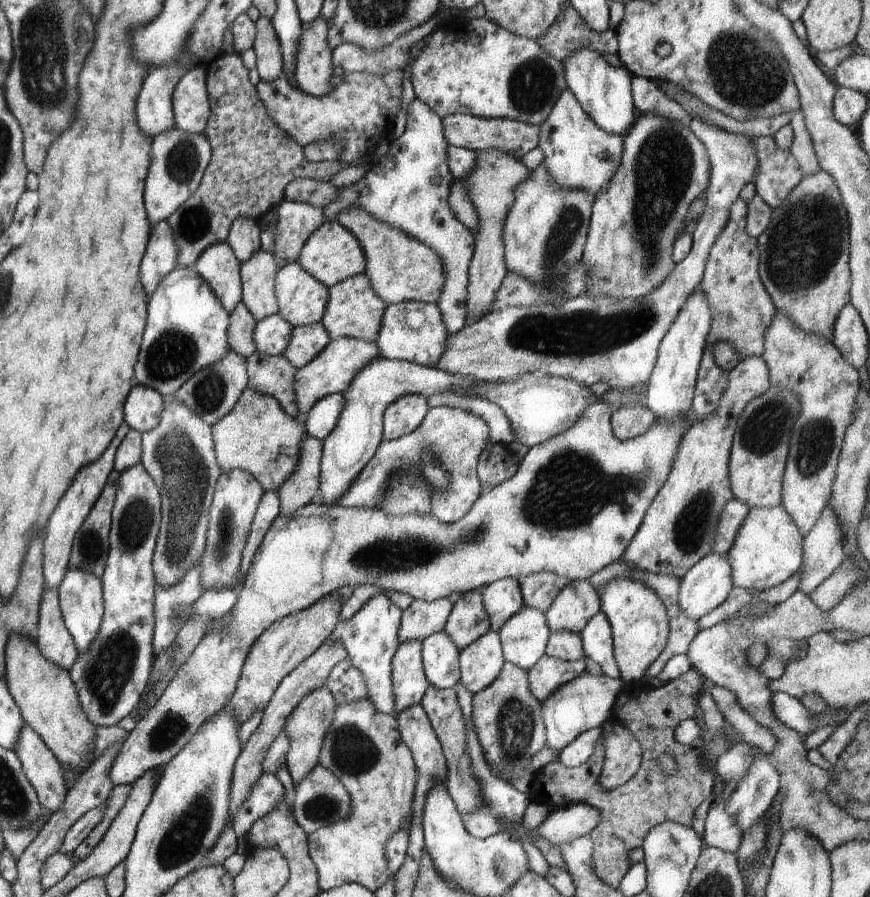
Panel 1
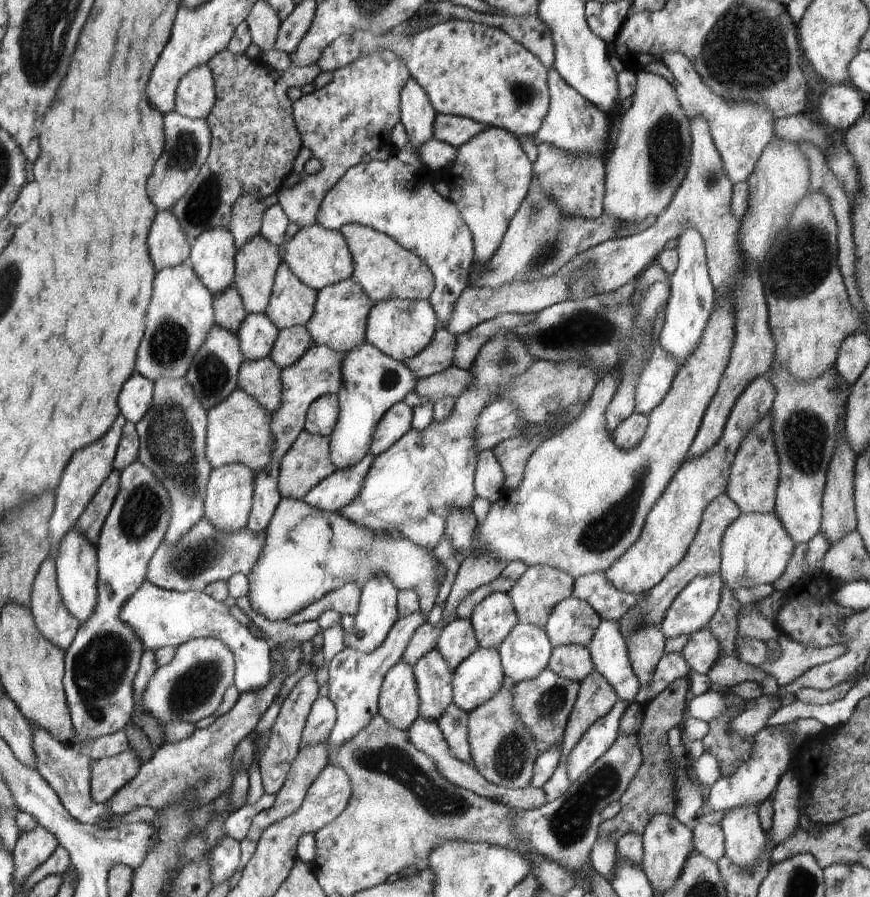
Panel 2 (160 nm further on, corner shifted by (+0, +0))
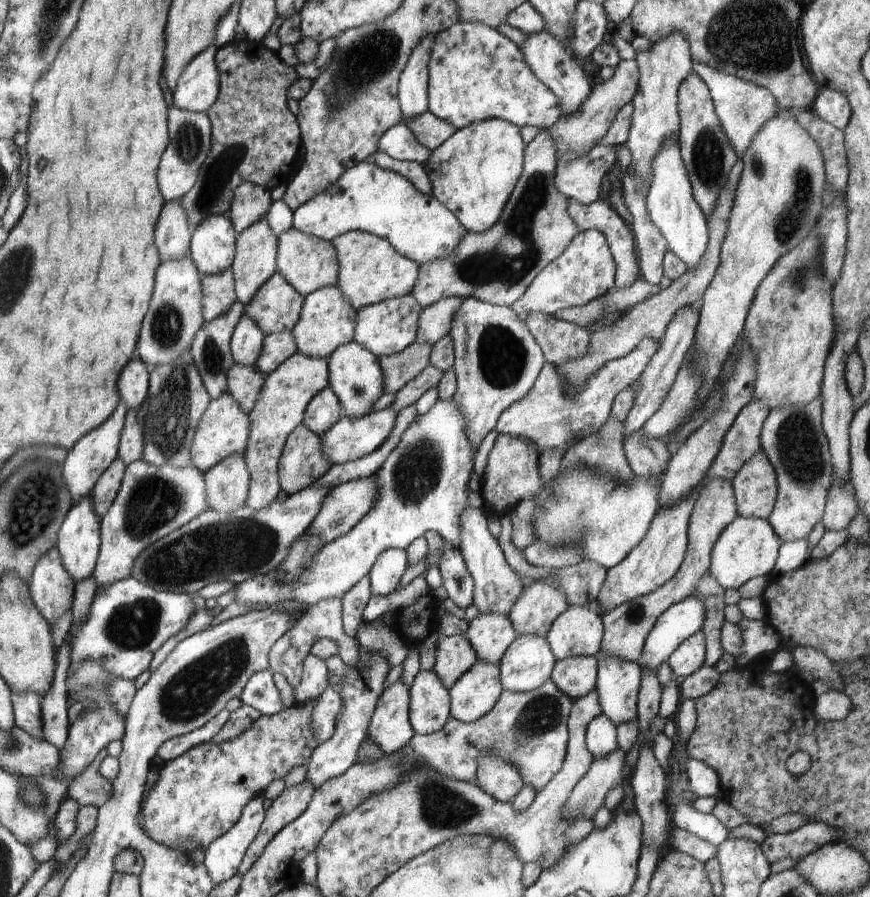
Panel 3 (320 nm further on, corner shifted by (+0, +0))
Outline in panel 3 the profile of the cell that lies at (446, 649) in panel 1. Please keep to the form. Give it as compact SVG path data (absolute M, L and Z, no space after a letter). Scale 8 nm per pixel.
M420 671L409 688L409 721L415 734L439 731L451 717L449 690L432 671Z

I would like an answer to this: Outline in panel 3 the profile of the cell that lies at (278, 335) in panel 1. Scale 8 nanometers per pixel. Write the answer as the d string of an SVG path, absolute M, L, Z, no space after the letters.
M242 315L230 339L231 357L236 365L254 366L263 348L265 334L246 315Z

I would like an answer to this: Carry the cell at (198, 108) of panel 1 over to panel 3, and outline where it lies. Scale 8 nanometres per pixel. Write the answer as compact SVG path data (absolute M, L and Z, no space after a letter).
M210 45L182 71L173 92L174 106L204 113L217 101L220 77L215 61L219 48Z

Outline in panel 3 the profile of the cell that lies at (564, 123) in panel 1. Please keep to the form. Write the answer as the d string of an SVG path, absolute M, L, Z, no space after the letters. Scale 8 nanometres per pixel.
M542 31L528 35L519 49L523 60L536 75L536 78L541 80L558 97L563 116L575 111L580 105L583 106L584 99L588 96L593 84L587 79L579 62L557 38L554 38L553 34Z

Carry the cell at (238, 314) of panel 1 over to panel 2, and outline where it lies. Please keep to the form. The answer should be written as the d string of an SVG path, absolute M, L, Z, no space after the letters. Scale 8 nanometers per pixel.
M230 285L225 291L213 294L213 304L215 324L236 334L242 319L248 314L239 292Z

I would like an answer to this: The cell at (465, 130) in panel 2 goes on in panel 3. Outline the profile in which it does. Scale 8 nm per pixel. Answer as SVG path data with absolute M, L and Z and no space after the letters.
M430 111L419 114L414 118L403 118L403 122L418 139L418 142L428 150L438 148L451 134L456 132L454 126L441 118L434 116Z

